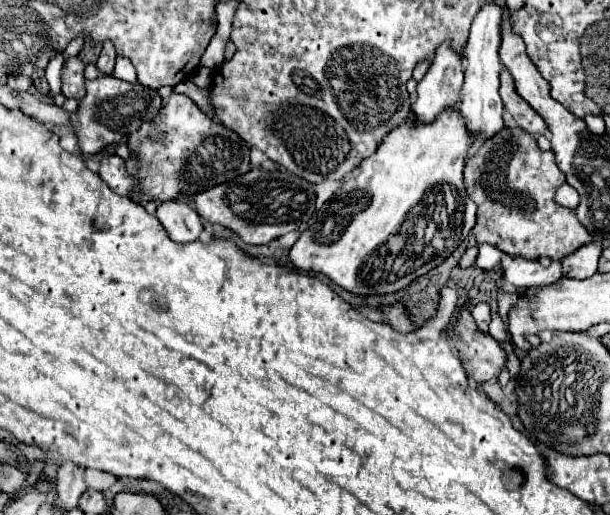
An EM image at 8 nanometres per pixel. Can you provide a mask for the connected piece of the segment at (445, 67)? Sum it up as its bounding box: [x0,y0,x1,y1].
[411,42,463,124]

